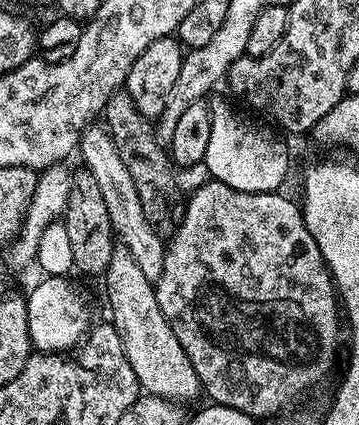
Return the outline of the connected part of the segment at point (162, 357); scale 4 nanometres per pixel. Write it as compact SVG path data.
M116 249L105 276L107 303L113 313L112 326L122 339L126 359L138 379L140 388L166 401L191 401L202 394L196 370L181 348L167 318L157 305L155 284L145 277L130 251Z

